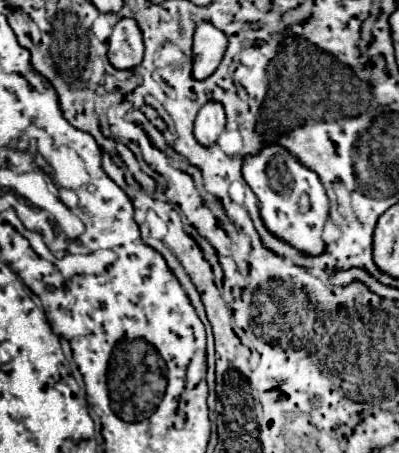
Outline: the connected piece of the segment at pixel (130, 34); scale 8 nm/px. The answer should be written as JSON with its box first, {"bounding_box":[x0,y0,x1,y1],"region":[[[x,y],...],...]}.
{"bounding_box":[107,18,143,70],"region":[[[121,18],[115,24],[109,38],[107,56],[119,70],[133,68],[143,60],[143,34],[139,32],[139,24],[135,24],[133,18]]]}

